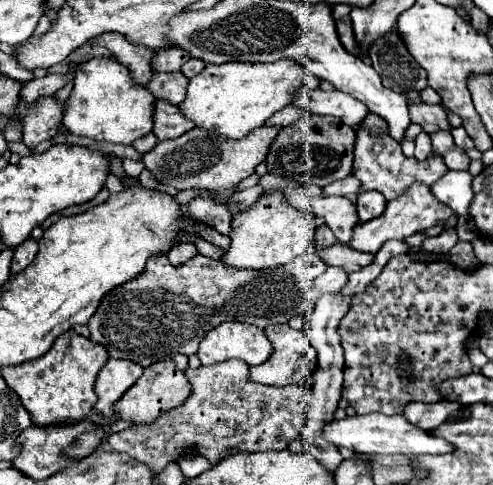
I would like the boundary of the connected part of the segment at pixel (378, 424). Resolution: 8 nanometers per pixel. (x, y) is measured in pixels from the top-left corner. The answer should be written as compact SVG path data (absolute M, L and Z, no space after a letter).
M370 413L370 415L354 415L346 417L342 421L334 421L328 427L324 427L324 437L336 445L344 445L356 453L382 453L382 455L442 455L454 451L454 445L440 439L432 437L428 431L408 423L404 415L382 415L382 413Z

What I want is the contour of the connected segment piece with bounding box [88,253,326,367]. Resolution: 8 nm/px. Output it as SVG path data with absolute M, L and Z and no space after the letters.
M316 253L314 259L300 255L292 263L260 271L236 269L204 255L196 255L182 267L172 267L168 257L156 257L148 261L144 275L104 297L88 323L90 339L104 345L112 359L128 359L142 367L170 359L176 353L192 355L198 351L200 339L224 321L240 321L264 329L312 313L320 297L312 283L324 271L326 265Z

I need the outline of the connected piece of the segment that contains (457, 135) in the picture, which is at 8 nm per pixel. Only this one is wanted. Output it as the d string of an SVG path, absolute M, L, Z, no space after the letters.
M464 127L452 129L452 135L454 135L454 143L456 143L460 149L468 151L468 149L472 149L472 147L474 147L474 143L472 143L472 139L468 137L468 133L464 131Z

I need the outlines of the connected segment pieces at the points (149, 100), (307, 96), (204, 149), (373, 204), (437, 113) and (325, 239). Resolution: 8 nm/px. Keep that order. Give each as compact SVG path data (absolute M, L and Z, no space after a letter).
M94 57L82 63L74 75L74 89L64 111L64 127L74 135L94 141L132 145L134 139L152 131L154 101L156 97L132 79L128 67L112 57Z
M304 89L298 91L296 107L306 107L316 115L334 115L338 119L342 119L342 123L358 129L362 125L362 121L366 119L366 115L370 113L368 107L364 103L360 103L358 99L354 99L348 93L340 93L340 91L310 91Z
M262 125L244 139L226 139L212 131L194 127L178 139L160 141L150 153L142 157L142 161L160 183L174 189L234 189L242 179L254 173L256 165L264 163L278 131L280 127Z
M362 191L358 195L358 215L362 221L368 221L368 219L374 219L376 215L380 215L380 211L384 211L386 207L386 199L384 195L380 195L378 191Z
M418 103L418 105L410 105L408 109L410 109L412 123L420 125L422 131L426 131L426 133L450 129L450 123L448 123L448 117L446 117L446 111L442 105Z
M326 225L318 227L318 231L316 231L316 245L318 247L330 247L334 243L336 243L336 237L332 235L332 231L328 231Z

